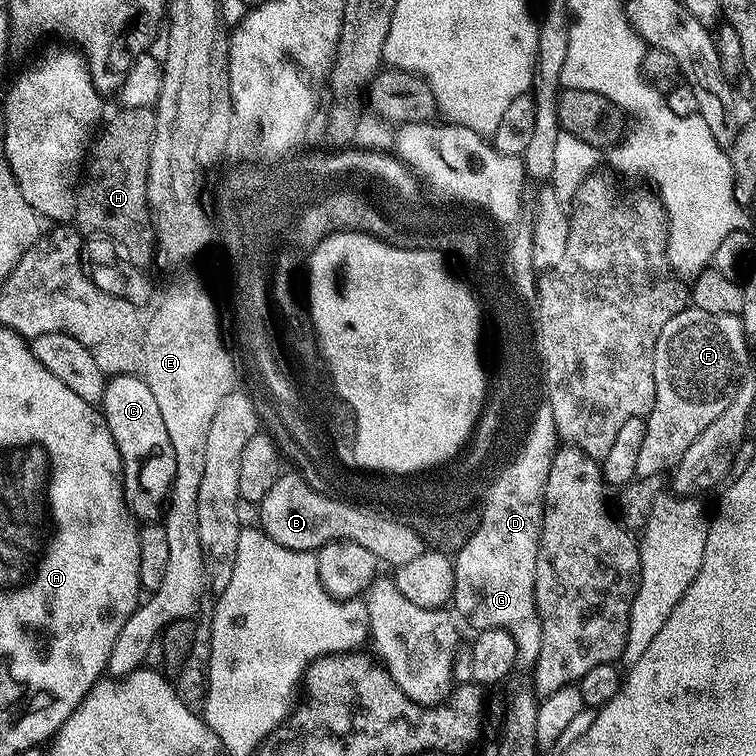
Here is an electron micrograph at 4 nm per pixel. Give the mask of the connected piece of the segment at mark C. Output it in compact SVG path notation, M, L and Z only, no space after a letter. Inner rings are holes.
M143 375L114 376L108 380L104 391L102 405L104 421L110 426L110 434L114 434L114 446L118 446L120 455L120 471L124 474L124 500L132 515L140 522L156 522L161 519L166 507L168 493L172 491L174 474L174 445L170 443L170 433L162 423L162 413L158 411L158 401L150 391L150 386L144 381Z

